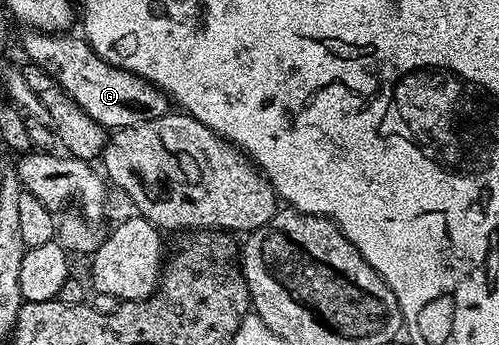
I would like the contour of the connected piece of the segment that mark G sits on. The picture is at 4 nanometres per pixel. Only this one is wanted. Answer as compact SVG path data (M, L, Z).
M40 31L26 32L21 45L25 48L28 60L32 64L51 75L107 131L116 131L123 127L135 127L139 123L147 123L151 119L159 119L164 113L170 112L171 101L165 90L157 89L139 75L126 69L115 67L101 58L84 36L69 37L64 33L42 33Z

